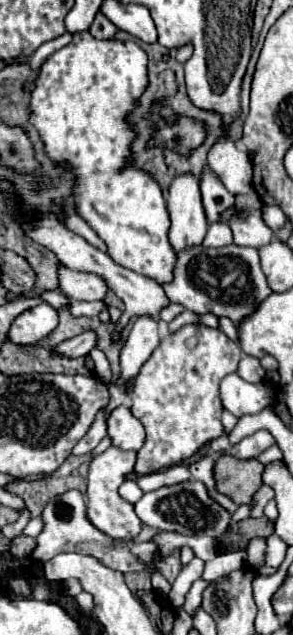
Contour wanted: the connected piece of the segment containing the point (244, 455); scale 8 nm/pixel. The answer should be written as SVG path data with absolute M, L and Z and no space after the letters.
M257 431L257 433L245 437L243 441L239 441L237 445L233 445L229 449L229 455L237 457L237 459L253 459L259 453L263 453L267 447L271 447L273 443L275 443L275 439L269 431Z

